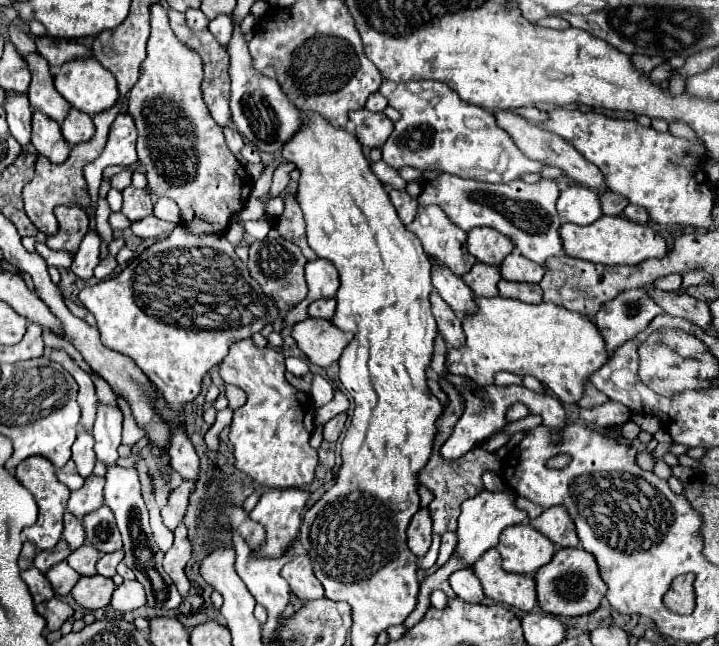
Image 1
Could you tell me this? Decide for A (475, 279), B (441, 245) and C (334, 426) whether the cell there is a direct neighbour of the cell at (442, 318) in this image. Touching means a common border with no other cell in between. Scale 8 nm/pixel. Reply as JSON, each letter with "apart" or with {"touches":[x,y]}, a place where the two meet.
{"A":"apart","B":"apart","C":"apart"}

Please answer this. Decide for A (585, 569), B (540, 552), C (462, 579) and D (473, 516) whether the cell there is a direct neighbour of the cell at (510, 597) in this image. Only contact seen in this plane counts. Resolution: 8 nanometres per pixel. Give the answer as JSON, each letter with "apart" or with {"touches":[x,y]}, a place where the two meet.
{"A":{"touches":[535,589]},"B":{"touches":[509,571]},"C":{"touches":[478,579]},"D":{"touches":[483,553]}}

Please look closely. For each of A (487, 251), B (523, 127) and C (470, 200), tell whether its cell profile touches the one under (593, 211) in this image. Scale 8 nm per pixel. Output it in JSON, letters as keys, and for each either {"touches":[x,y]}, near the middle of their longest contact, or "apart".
{"A":"apart","B":{"touches":[586,186]},"C":{"touches":[556,208]}}

